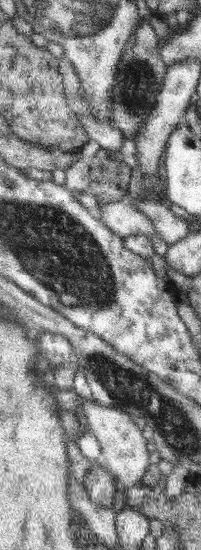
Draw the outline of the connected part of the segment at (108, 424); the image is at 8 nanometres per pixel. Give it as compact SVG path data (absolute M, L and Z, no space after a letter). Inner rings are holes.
M74 388L72 390L58 391L56 394L57 404L63 408L80 408L87 426L94 431L101 448L101 462L114 474L117 482L126 488L141 485L141 480L148 468L148 448L146 448L146 438L142 436L142 430L128 418L128 413L118 408L99 404L94 398L86 400L78 395Z

